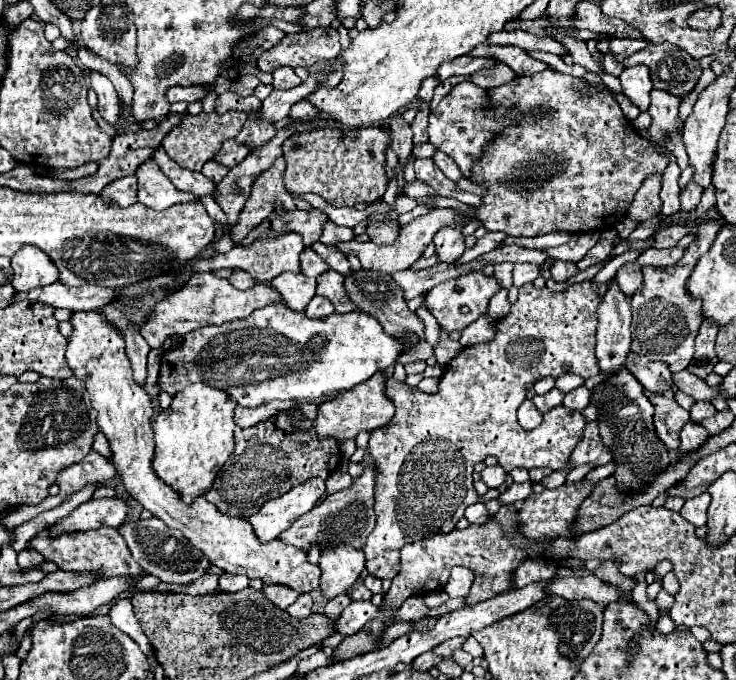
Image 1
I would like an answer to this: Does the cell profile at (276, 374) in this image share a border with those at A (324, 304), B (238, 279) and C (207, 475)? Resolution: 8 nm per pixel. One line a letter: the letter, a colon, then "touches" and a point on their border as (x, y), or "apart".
A: touches (317, 317)
B: apart
C: touches (211, 387)

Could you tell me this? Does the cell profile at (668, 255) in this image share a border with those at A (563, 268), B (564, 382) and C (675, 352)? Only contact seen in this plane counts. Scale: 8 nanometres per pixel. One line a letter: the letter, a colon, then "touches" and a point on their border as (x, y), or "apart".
A: apart
B: apart
C: touches (665, 265)

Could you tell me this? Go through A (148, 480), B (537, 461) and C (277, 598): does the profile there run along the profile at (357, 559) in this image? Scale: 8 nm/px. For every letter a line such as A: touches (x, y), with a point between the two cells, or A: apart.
A: touches (320, 576)
B: touches (365, 557)
C: apart

